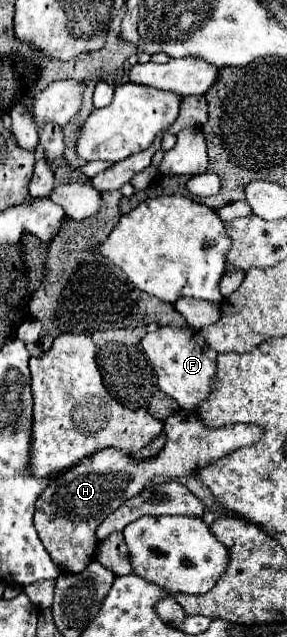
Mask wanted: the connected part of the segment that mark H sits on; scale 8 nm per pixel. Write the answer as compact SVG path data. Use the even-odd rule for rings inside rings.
M175 412L165 420L165 446L153 458L139 460L119 448L103 448L83 460L71 472L63 472L51 480L43 496L35 504L35 528L49 556L67 572L81 572L97 550L95 530L129 498L141 494L157 476L171 480L195 474L199 468L217 462L239 448L253 446L263 436L263 428L255 424L233 424L225 428L209 428L195 412Z

